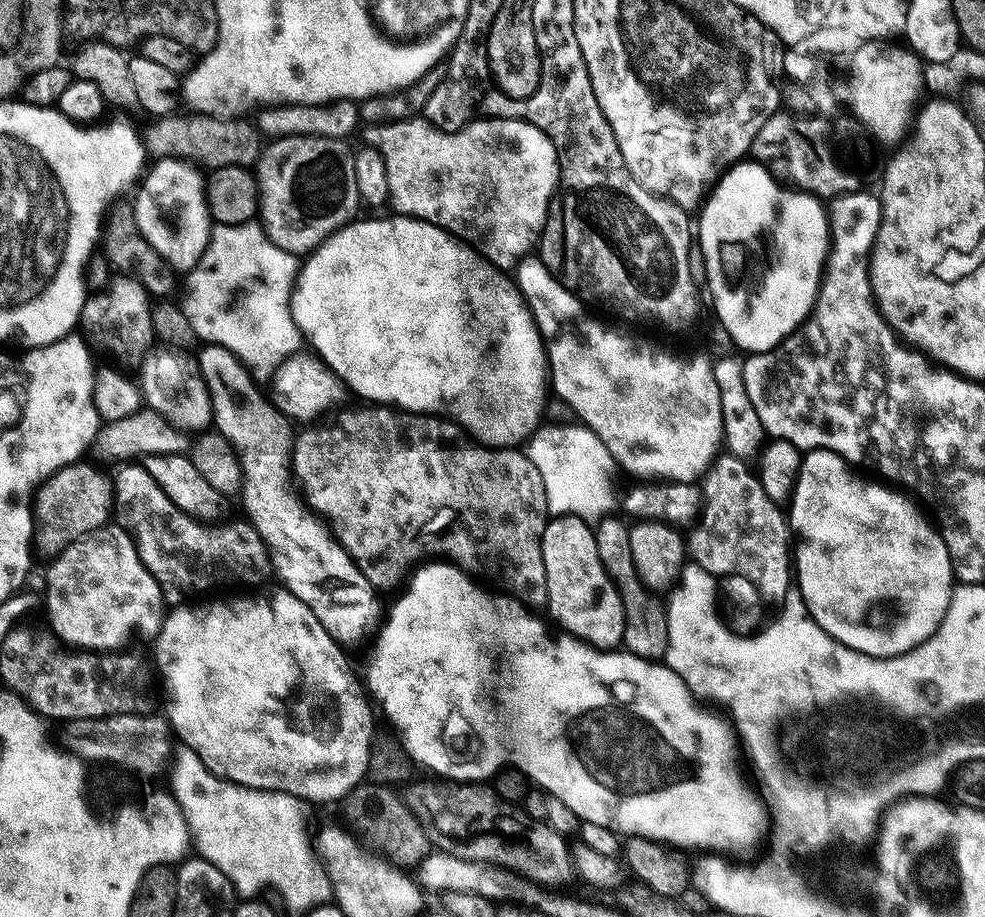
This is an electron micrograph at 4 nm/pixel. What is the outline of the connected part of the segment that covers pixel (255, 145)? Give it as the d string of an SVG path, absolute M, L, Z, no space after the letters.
M169 114L157 119L145 134L144 140L156 158L171 158L189 161L201 169L213 170L222 167L247 169L260 159L262 134L255 123L244 120L223 120L220 114Z

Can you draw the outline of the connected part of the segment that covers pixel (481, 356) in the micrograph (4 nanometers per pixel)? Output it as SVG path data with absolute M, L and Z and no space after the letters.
M391 214L385 220L360 220L357 219L351 224L345 224L344 227L338 229L333 236L327 236L326 239L312 249L308 260L303 261L302 267L299 269L298 275L294 281L294 287L291 292L290 303L292 306L292 317L298 326L301 337L305 341L312 343L311 351L322 361L325 369L331 372L333 376L344 386L349 393L357 392L364 400L377 400L380 404L397 404L400 408L405 408L408 414L427 414L429 416L442 416L449 420L453 420L459 424L473 441L479 442L481 445L490 448L515 448L523 445L525 441L531 437L537 428L541 427L540 411L544 408L544 388L546 392L546 354L542 347L540 339L540 331L537 330L536 324L531 320L530 314L523 302L523 297L515 289L515 285L506 277L505 273L499 268L493 268L487 260L483 259L479 252L471 247L465 246L459 239L453 238L449 233L444 232L440 228L434 227L432 224L425 223L424 220L414 220L410 216L402 216L399 214Z

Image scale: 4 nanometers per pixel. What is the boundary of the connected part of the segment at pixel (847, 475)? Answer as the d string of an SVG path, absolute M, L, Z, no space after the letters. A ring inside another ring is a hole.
M815 448L812 452L803 453L800 472L796 476L796 486L790 497L792 509L787 509L786 512L795 539L796 536L800 539L794 544L794 584L800 590L800 596L804 599L804 605L808 607L808 615L811 616L812 621L822 626L822 630L826 630L830 638L842 642L843 645L852 644L852 648L864 648L864 652L872 652L872 656L892 656L892 652L904 652L904 648L912 648L912 644L925 642L926 638L930 638L940 629L940 623L946 618L954 591L952 559L946 550L937 525L929 517L929 521L924 517L923 510L925 509L911 495L895 487L885 486L883 483L871 484L870 481L863 480L852 472L855 471L837 452Z

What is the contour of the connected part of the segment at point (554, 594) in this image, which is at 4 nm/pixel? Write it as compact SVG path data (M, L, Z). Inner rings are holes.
M552 516L542 534L542 562L546 568L546 612L561 624L559 627L567 635L583 640L591 648L615 649L624 638L624 611L618 590L606 574L602 558L598 558L598 542L593 525L577 516Z

